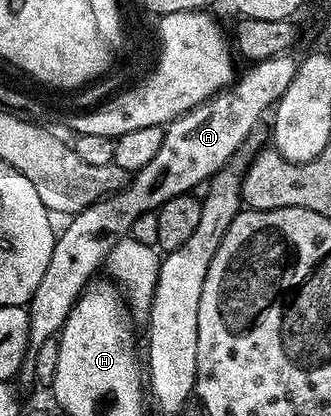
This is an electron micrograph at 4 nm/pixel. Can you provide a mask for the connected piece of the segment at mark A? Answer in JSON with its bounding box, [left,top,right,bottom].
[25,52,296,351]

